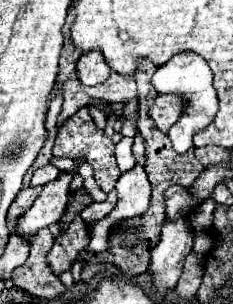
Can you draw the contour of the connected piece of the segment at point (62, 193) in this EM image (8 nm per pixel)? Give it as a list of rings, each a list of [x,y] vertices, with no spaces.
[[[76,168],[70,172],[60,172],[60,176],[48,182],[28,212],[18,220],[18,234],[22,238],[32,238],[38,230],[56,224],[68,204],[70,182],[76,174]]]

